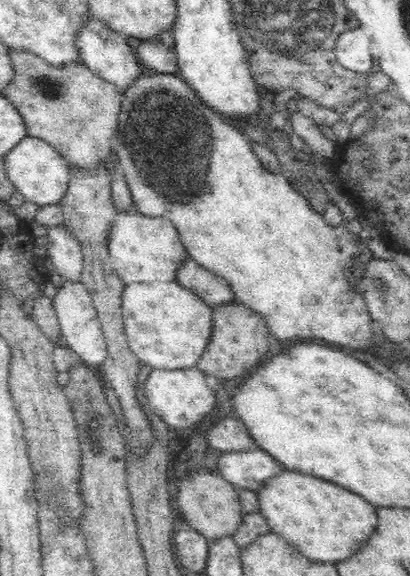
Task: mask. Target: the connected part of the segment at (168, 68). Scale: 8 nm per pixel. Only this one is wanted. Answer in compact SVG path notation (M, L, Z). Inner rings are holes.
M150 36L150 38L144 38L136 56L142 60L142 64L154 72L160 72L160 74L174 74L174 76L180 76L182 74L182 68L180 68L180 58L178 58L178 52L170 50L162 40L160 36Z

